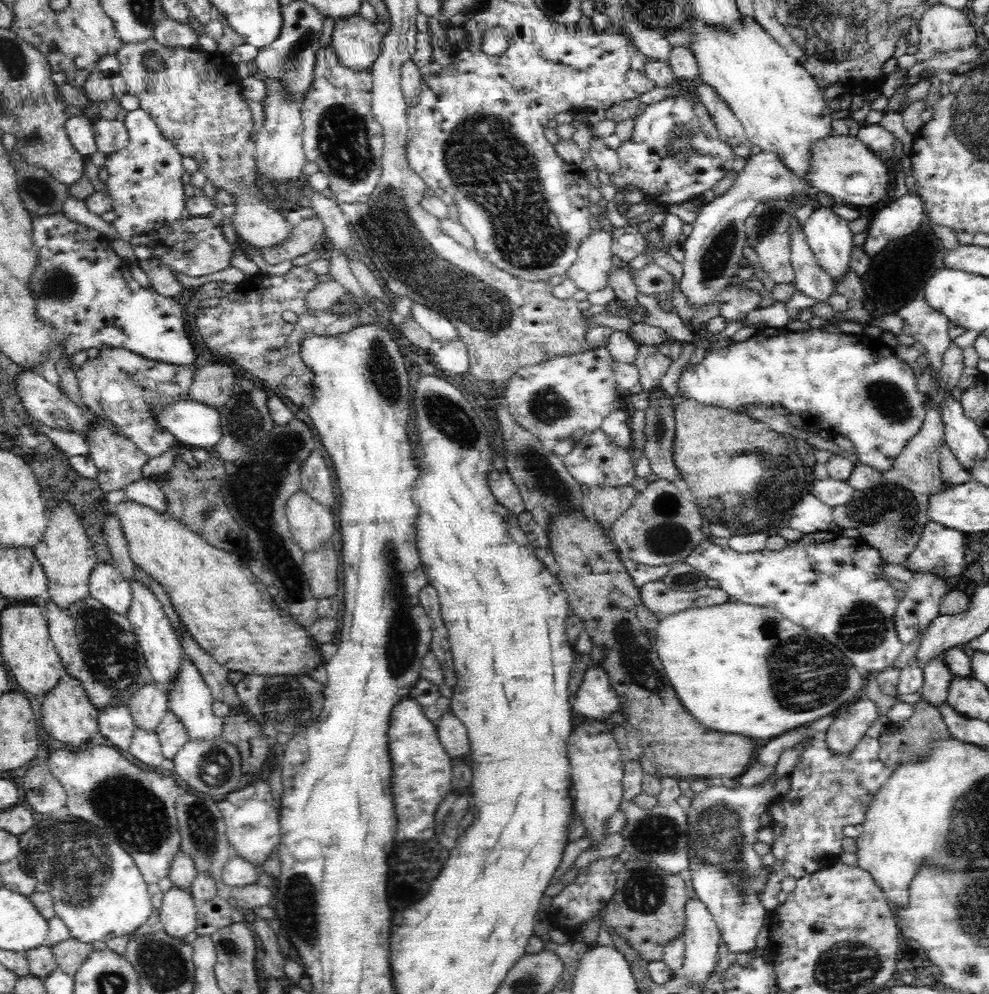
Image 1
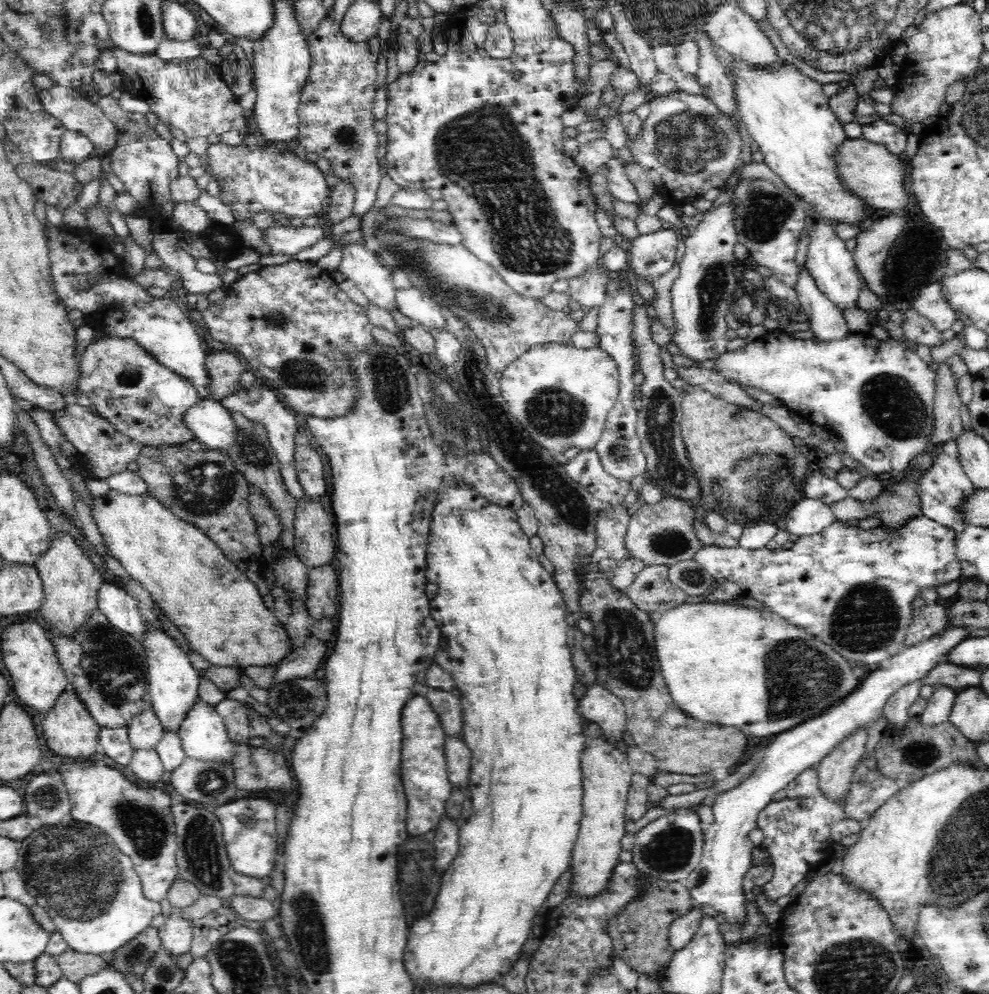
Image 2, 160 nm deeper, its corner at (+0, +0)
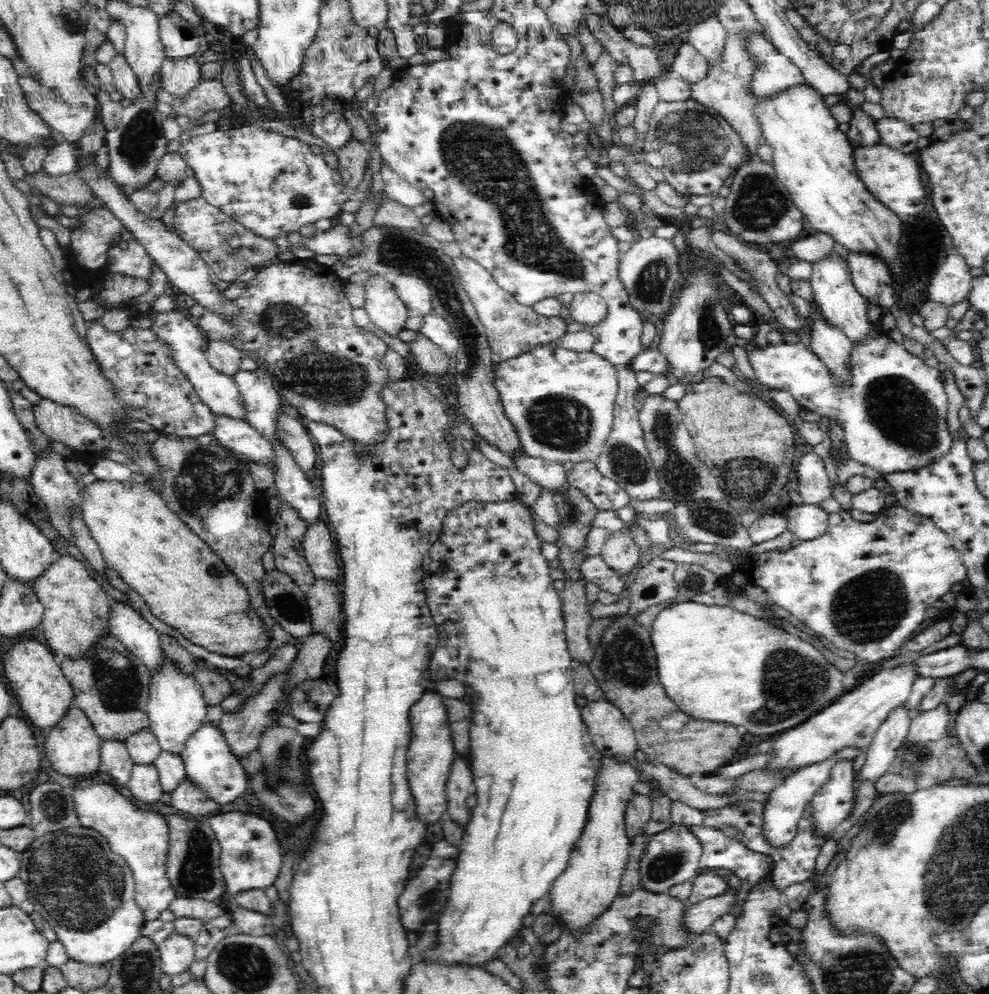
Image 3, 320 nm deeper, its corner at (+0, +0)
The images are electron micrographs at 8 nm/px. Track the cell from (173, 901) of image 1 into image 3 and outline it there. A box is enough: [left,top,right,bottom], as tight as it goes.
[158,931,194,977]

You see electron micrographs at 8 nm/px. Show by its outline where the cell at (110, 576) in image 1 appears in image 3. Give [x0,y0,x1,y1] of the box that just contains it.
[108,600,167,678]

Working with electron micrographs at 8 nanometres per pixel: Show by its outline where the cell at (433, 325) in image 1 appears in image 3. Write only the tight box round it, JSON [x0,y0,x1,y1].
[391,274,434,317]

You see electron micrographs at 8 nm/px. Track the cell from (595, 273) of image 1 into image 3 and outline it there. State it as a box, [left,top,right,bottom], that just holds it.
[566,292,608,331]

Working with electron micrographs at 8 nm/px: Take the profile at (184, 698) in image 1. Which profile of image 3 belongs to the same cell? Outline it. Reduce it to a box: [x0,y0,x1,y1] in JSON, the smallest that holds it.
[181,721,248,807]

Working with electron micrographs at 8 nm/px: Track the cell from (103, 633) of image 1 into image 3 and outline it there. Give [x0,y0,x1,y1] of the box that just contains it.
[59,632,150,742]

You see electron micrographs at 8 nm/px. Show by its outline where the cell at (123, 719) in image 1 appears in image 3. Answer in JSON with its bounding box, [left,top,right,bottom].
[100,740,133,787]

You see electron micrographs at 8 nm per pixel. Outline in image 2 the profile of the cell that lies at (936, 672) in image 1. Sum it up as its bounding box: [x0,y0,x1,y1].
[917,685,956,727]

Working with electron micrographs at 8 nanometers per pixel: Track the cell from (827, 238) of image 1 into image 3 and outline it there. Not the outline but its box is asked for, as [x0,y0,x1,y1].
[809,253,873,343]

